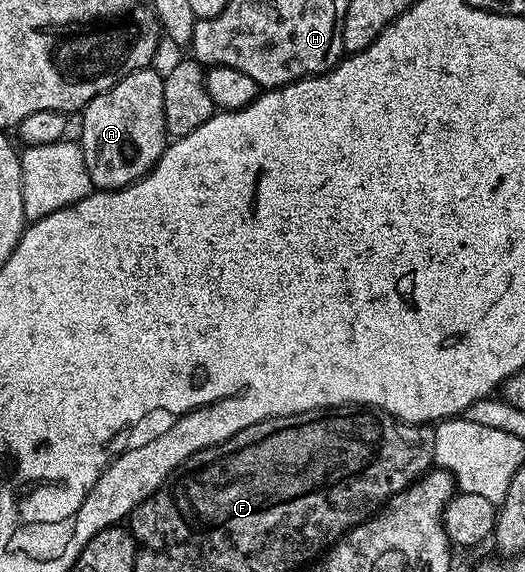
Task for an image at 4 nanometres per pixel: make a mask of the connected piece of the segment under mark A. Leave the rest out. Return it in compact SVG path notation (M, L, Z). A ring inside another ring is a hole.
M154 67L134 69L119 77L118 82L108 91L93 97L81 110L82 154L88 167L90 184L95 190L122 189L145 177L162 158L162 152L168 144L168 134L164 123L164 83L163 74L157 73Z

